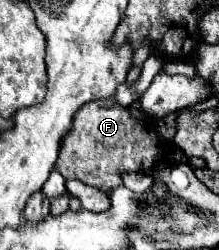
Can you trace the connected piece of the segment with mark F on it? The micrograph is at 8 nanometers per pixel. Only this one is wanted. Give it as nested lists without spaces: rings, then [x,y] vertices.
[[[112,99],[92,101],[74,115],[70,131],[60,141],[54,169],[64,179],[78,179],[110,195],[122,185],[122,173],[136,173],[142,169],[142,163],[146,163],[146,171],[150,171],[162,149],[164,143],[158,139],[152,119],[146,123],[138,121],[128,113],[128,109],[118,107]]]

